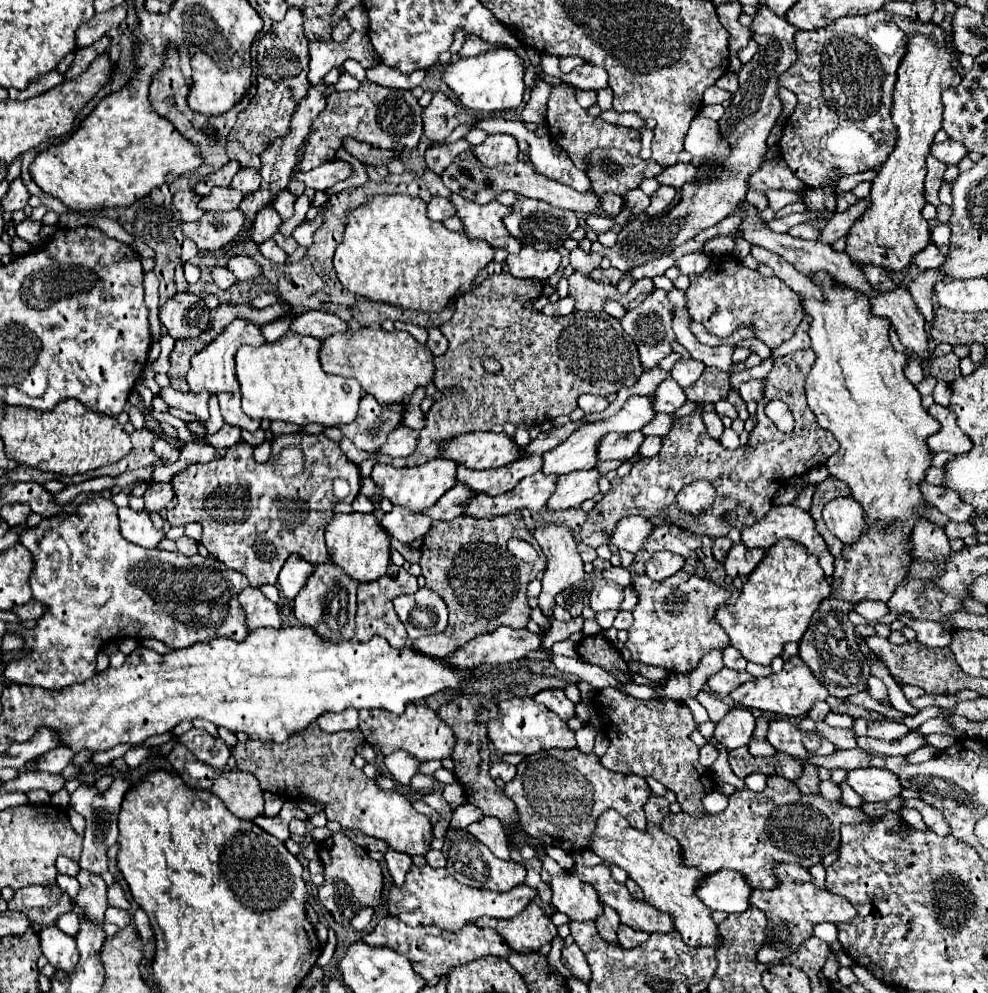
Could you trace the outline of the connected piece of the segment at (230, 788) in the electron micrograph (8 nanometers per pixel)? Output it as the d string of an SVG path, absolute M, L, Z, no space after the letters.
M221 771L207 791L217 795L225 807L239 819L255 819L263 811L263 791L253 773L247 771Z

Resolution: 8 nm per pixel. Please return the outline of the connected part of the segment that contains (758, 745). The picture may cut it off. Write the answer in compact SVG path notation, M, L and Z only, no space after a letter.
M751 739L751 743L749 743L749 751L753 753L753 755L775 755L777 751L771 747L771 743L769 741L765 741L765 739Z

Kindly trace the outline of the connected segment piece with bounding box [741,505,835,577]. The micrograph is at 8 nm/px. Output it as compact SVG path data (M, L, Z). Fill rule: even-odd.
M773 505L771 511L767 513L767 517L763 517L763 519L757 521L755 525L751 525L751 529L743 529L743 533L741 533L741 541L743 541L749 549L753 549L753 547L769 549L769 547L773 547L775 541L779 541L779 539L793 539L793 541L805 545L807 551L813 553L813 555L819 559L819 565L821 565L823 573L825 573L827 577L833 575L833 561L835 561L835 559L833 559L833 555L829 553L829 549L827 549L825 541L821 539L821 535L817 533L815 521L813 521L813 517L811 517L807 511L803 511L803 509L795 507L795 505Z

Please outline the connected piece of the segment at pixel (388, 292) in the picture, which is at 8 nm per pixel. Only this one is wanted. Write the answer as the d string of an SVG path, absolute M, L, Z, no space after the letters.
M375 195L365 205L349 211L347 227L341 245L335 249L337 279L345 289L371 301L399 305L401 309L441 313L449 301L463 295L463 289L471 289L475 277L495 257L495 249L485 241L467 241L463 233L455 233L443 227L443 223L427 217L427 205L419 197L411 195Z

